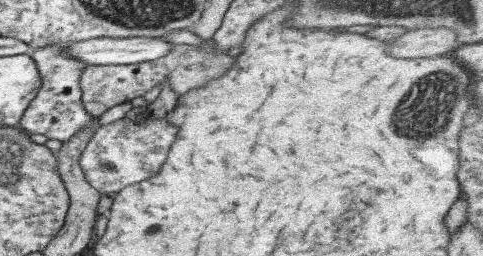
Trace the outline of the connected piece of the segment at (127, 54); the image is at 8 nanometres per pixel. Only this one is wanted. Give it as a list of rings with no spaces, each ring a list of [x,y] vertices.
[[[98,37],[65,46],[63,53],[88,65],[129,65],[165,56],[175,44],[161,37]]]

